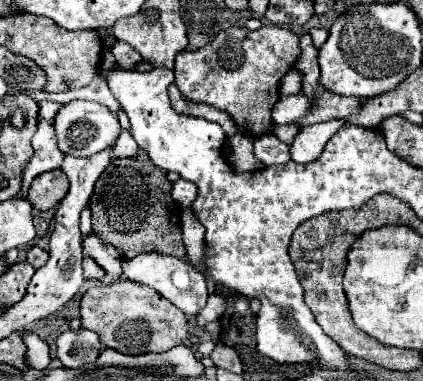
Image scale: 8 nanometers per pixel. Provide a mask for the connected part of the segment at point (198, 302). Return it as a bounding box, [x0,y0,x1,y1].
[121,252,209,316]

